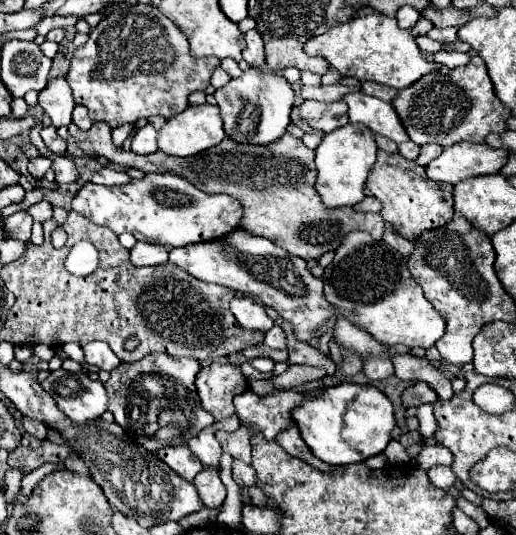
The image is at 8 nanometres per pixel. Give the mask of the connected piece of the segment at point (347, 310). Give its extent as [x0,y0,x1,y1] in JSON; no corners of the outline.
[322,231,446,349]

